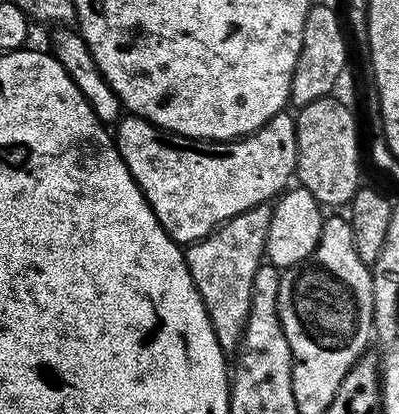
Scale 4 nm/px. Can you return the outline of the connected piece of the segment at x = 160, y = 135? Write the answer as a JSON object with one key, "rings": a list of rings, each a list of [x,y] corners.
{"rings":[[[283,112],[257,133],[222,143],[192,141],[129,115],[116,126],[115,140],[167,235],[188,247],[210,237],[232,217],[266,205],[290,188],[289,180],[297,171],[297,123],[289,116]]]}

